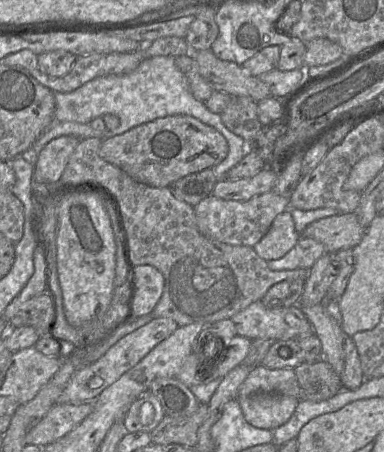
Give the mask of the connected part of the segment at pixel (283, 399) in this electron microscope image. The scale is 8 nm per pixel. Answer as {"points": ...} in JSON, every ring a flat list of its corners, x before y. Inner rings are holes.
{"points":[[255,393,243,398,237,398,240,402,243,415,247,422,257,428,274,430,285,424,293,415,300,399,293,396,275,393]]}

